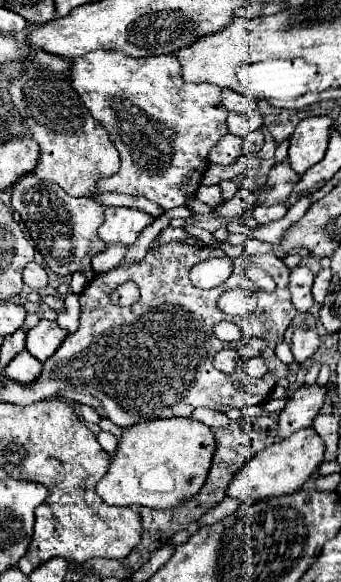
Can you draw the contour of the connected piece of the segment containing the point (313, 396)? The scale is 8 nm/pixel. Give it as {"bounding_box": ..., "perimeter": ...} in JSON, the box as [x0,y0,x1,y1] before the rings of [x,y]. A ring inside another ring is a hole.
{"bounding_box":[279,384,325,438],"perimeter":[[[303,384],[295,390],[295,394],[287,400],[285,408],[279,414],[279,438],[287,438],[293,432],[307,428],[313,424],[313,418],[319,414],[325,402],[325,386],[319,384]]]}

